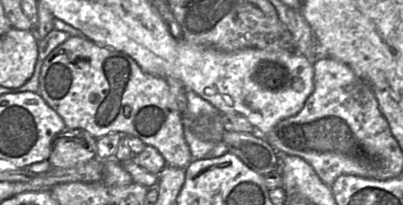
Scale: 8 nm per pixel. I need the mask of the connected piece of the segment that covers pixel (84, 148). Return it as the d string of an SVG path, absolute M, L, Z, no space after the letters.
M65 129L52 144L49 162L53 168L70 168L97 157L97 138L84 129Z

